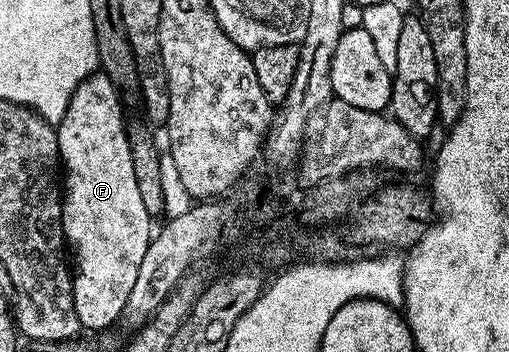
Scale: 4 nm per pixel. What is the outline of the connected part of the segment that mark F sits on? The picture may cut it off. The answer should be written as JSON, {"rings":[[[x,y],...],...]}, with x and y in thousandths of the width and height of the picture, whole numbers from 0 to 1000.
{"rings":[[[202,210],[173,216],[143,267],[134,313],[110,364],[122,489],[130,503],[130,531],[122,545],[122,631],[132,702],[149,713],[141,818],[149,824],[145,881],[159,926],[220,920],[242,901],[244,855],[255,847],[255,824],[263,824],[275,736],[287,722],[295,679],[295,616],[271,543],[271,514],[263,506],[263,449],[255,443],[248,332],[236,290],[238,264],[216,222]]]}

